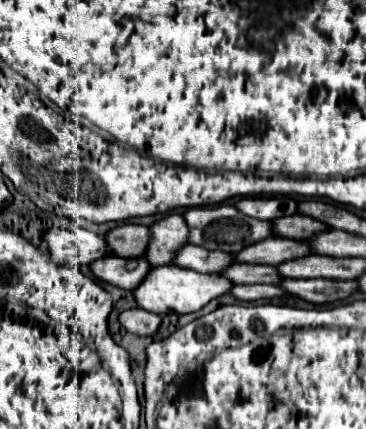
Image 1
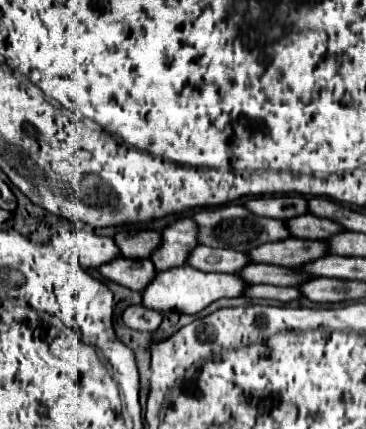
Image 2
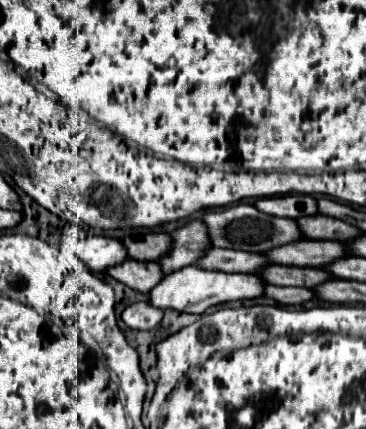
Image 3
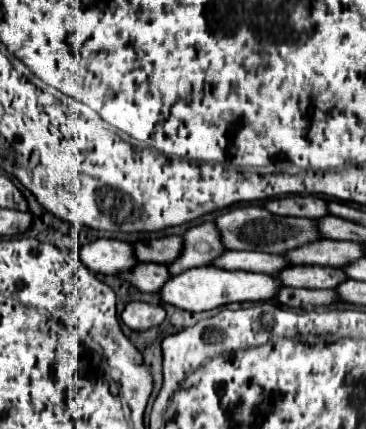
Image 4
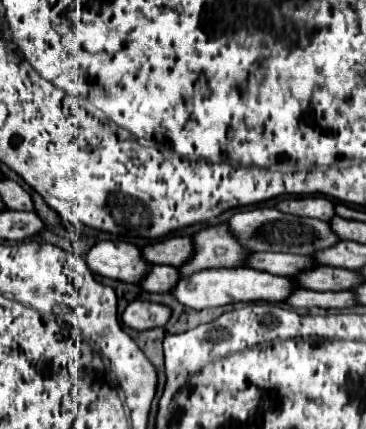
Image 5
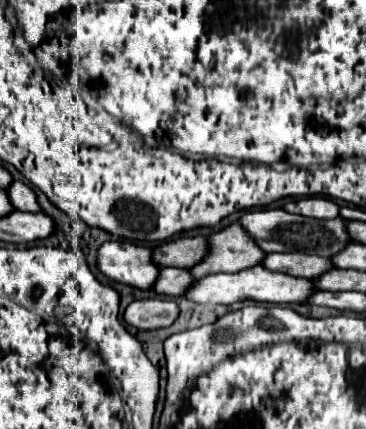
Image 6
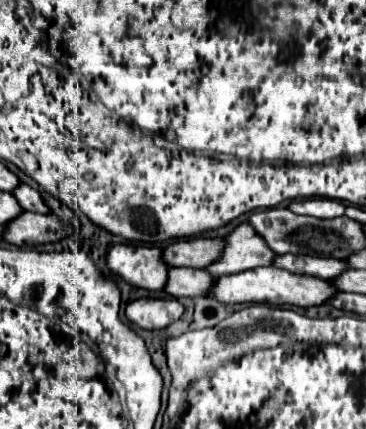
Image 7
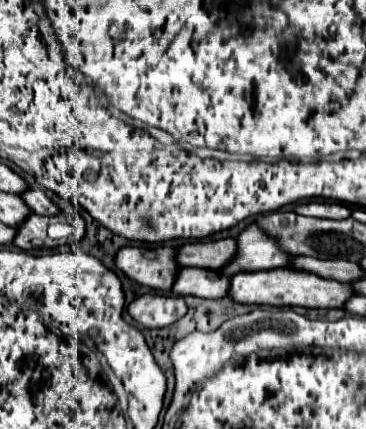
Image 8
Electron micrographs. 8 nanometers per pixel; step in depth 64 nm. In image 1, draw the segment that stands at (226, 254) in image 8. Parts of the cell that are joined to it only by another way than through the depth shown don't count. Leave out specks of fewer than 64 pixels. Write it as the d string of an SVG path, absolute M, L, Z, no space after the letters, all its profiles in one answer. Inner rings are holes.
M124 224L106 234L112 252L120 258L140 258L144 256L150 240L150 230L146 226Z

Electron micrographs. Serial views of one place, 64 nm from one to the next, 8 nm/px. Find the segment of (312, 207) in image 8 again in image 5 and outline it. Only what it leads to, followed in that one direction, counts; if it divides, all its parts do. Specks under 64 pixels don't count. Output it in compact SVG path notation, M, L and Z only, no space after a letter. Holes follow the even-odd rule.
M302 196L302 198L286 198L278 202L276 206L284 214L294 214L294 216L308 216L308 218L318 218L318 220L332 220L336 216L334 212L334 202L322 196Z

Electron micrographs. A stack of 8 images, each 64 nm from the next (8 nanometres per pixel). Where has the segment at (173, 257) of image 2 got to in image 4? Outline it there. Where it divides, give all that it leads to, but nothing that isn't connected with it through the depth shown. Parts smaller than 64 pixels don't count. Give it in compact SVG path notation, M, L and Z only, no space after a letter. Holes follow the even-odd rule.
M202 222L184 234L184 252L180 260L168 266L170 274L176 276L190 268L208 266L224 252L226 252L226 246L222 242L218 226L214 222Z

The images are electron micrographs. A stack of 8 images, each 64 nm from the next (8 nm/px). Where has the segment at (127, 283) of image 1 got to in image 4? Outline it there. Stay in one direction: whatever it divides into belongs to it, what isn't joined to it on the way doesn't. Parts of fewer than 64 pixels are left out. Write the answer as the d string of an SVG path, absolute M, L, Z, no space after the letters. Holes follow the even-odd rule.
M138 264L134 270L120 274L120 278L134 284L140 292L156 294L170 278L170 272L168 272L168 266L164 264Z

